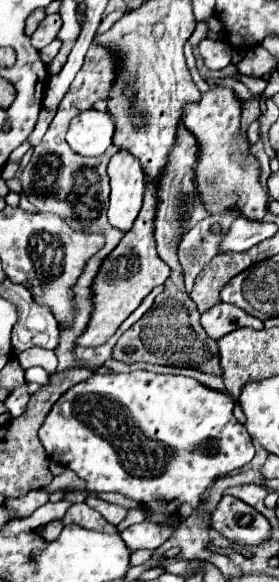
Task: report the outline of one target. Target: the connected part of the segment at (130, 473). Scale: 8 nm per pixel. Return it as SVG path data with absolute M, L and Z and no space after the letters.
M145 369L131 373L95 373L57 399L39 429L39 441L43 443L49 459L75 471L87 483L91 493L119 491L145 505L147 511L165 515L167 521L157 523L147 519L121 533L121 539L131 551L157 549L179 529L179 513L183 505L197 511L205 489L213 483L213 479L227 475L253 459L253 441L249 439L245 427L233 417L233 407L235 401L229 393L211 389L185 375L163 375Z

